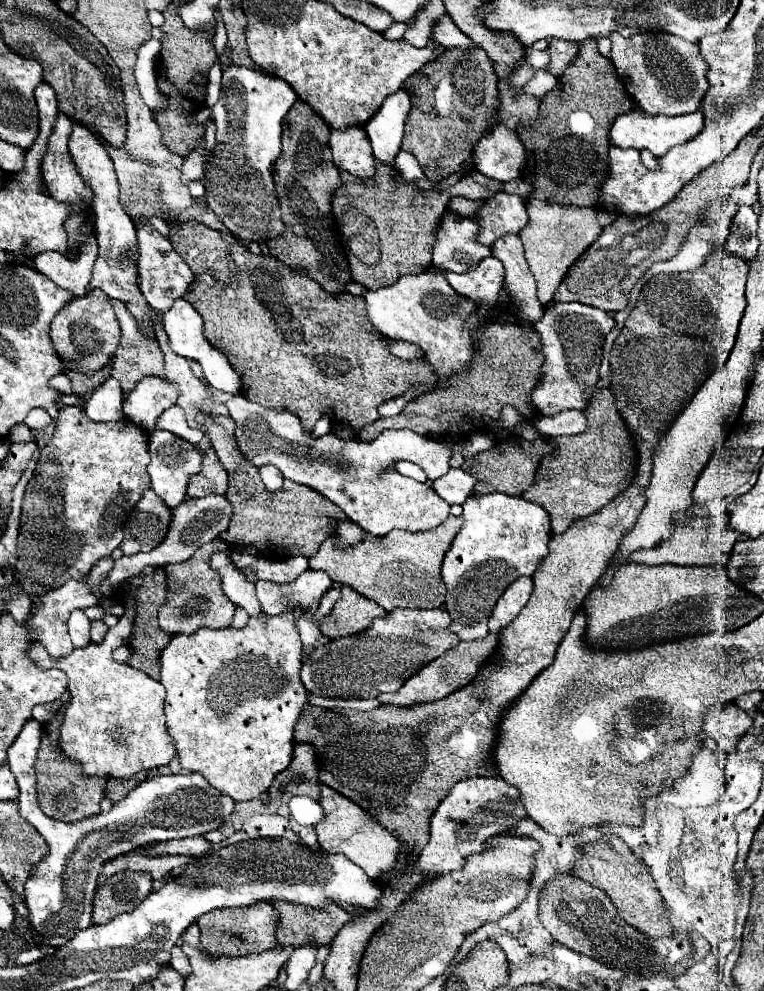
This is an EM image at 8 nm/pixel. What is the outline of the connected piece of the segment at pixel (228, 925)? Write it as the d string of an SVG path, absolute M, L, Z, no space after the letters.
M259 901L249 907L235 907L235 909L215 909L211 913L205 913L199 917L197 925L201 929L201 949L211 955L211 957L239 957L239 955L249 955L249 953L261 953L277 945L275 939L275 909L271 903Z

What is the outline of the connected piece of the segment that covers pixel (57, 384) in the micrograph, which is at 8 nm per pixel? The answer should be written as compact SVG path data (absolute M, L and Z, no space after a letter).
M55 375L51 379L51 387L55 387L57 391L61 391L65 395L71 395L73 393L73 385L71 385L71 379L67 375Z

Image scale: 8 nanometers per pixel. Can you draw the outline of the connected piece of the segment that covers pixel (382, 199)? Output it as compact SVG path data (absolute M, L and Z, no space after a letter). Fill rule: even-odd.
M375 159L375 177L359 181L359 177L351 177L351 173L341 173L341 181L345 193L351 195L351 205L355 205L359 213L367 213L367 217L335 217L351 253L365 265L365 269L353 269L351 277L373 291L393 285L401 275L427 271L441 215L453 195L485 199L503 187L499 181L471 171L451 185L451 189L421 189L417 183L405 181L393 165L385 165L379 159Z

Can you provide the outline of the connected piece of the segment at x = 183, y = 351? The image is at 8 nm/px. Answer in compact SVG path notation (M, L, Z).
M185 299L175 301L173 307L167 313L163 313L163 325L165 325L165 333L169 337L169 347L181 357L195 359L203 367L203 375L213 389L219 389L225 393L239 393L239 387L241 387L239 375L231 369L227 357L223 357L223 353L219 353L219 349L211 347L209 341L203 337L203 321L201 321L199 313Z

